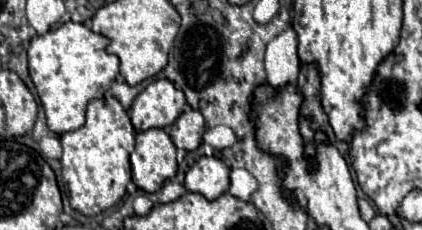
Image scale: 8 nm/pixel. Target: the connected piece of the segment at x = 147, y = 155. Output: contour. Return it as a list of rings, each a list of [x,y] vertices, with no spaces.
[[[162,128],[138,132],[130,162],[134,184],[146,192],[156,192],[176,174],[176,146]]]

